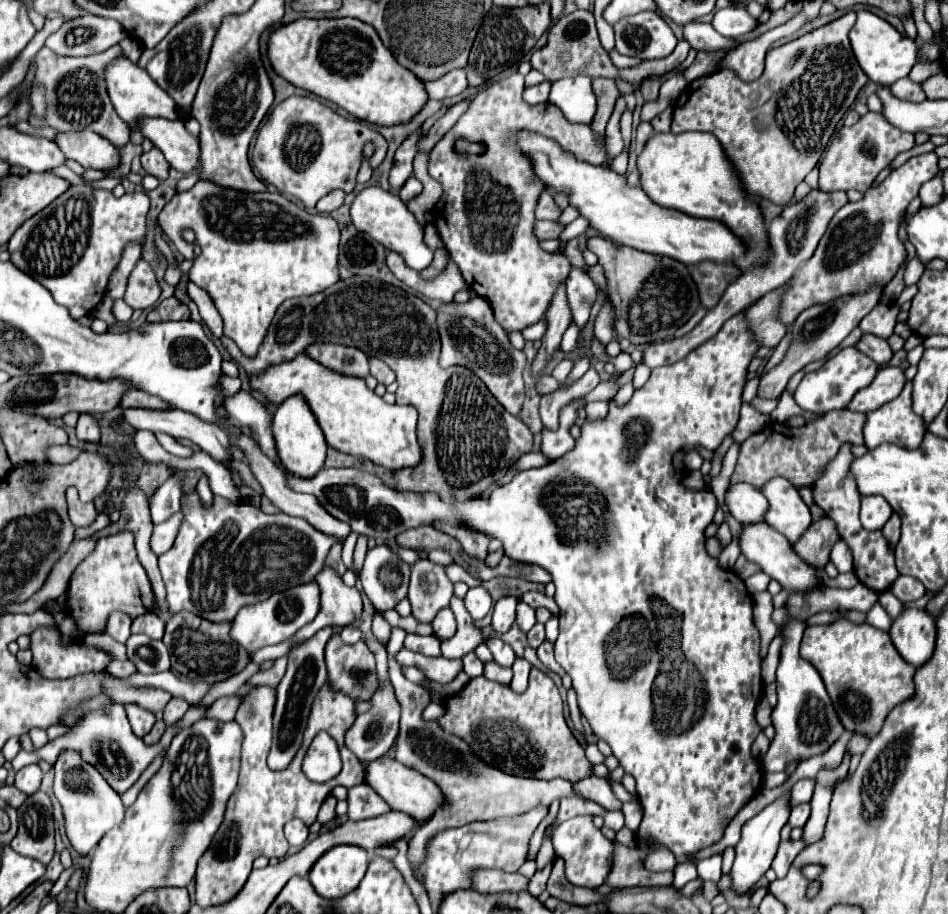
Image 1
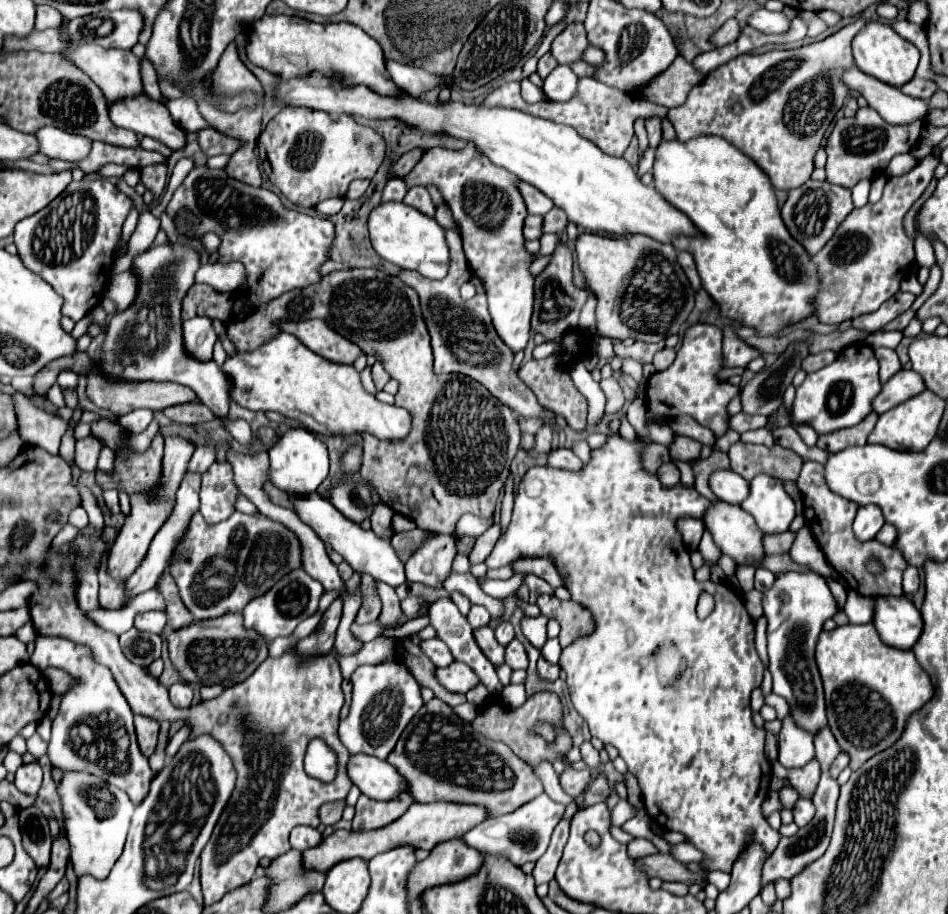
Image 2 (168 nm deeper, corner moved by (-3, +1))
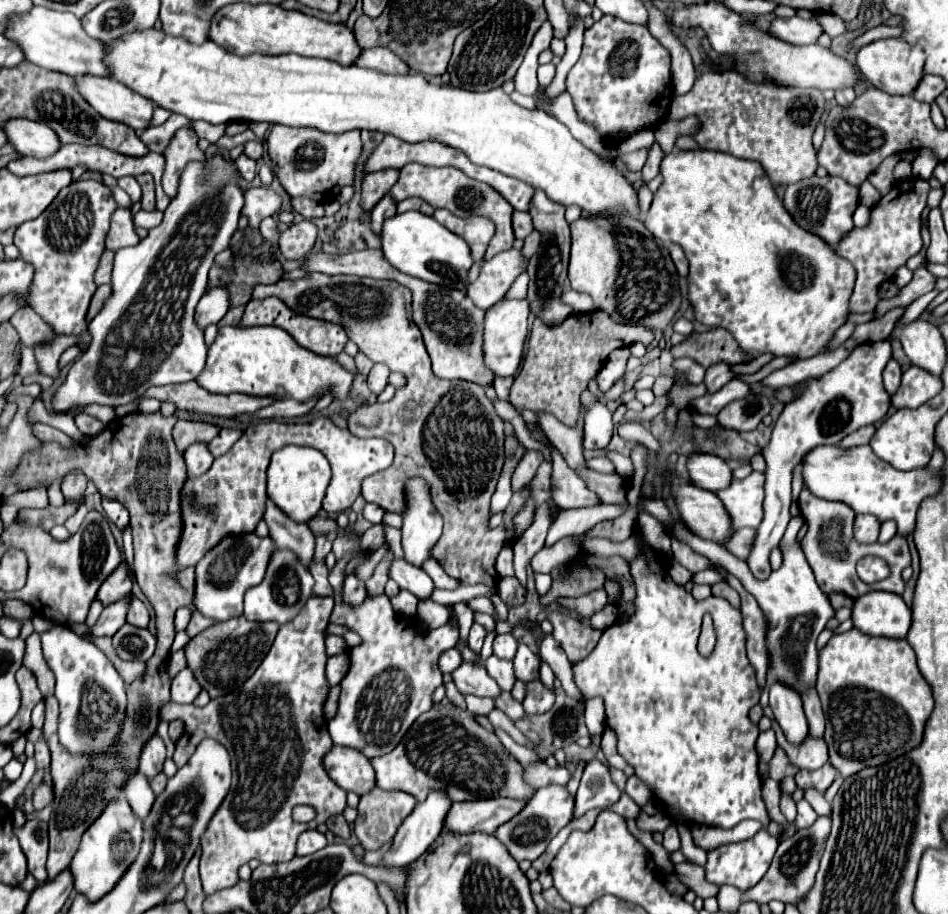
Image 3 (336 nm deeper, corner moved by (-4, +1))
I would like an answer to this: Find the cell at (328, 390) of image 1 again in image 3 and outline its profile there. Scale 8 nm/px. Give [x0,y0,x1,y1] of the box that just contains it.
[198,326,354,402]

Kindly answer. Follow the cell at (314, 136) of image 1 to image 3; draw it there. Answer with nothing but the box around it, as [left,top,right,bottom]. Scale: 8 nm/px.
[266,126,362,204]

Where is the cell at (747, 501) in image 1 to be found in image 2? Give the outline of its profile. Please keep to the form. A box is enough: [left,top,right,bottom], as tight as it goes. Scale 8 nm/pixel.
[709,470,747,504]

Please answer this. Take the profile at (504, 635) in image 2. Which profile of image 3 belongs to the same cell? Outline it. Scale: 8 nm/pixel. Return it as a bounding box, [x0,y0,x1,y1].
[494,634,516,660]

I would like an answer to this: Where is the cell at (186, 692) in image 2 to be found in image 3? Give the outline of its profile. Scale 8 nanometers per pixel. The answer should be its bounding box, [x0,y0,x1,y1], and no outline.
[172,668,200,704]

